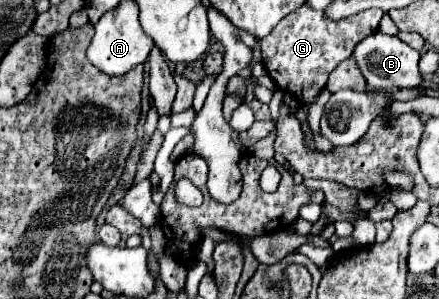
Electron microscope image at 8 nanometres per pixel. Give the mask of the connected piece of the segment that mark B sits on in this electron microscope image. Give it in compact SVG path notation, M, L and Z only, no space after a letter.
M373 33L365 37L365 41L359 41L353 59L357 61L357 67L361 69L363 77L367 79L367 85L371 89L407 89L407 87L419 87L421 85L421 73L417 69L419 63L419 53L403 43L399 37L383 35L383 33Z

